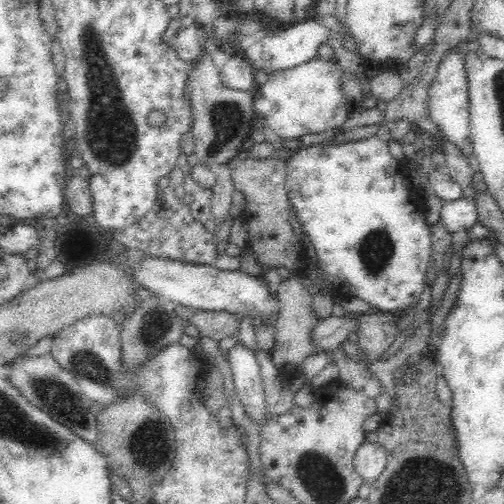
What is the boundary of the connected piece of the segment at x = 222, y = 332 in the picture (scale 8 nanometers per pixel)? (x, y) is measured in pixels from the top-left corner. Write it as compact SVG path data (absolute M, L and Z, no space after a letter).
M198 310L188 323L200 331L200 338L208 337L218 342L236 335L241 328L236 316L224 311Z

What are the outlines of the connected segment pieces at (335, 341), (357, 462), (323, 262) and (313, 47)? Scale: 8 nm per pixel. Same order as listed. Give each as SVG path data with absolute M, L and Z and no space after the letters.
M328 316L320 318L314 332L312 341L316 349L322 351L335 350L342 342L346 341L351 333L358 330L358 318Z
M365 440L356 450L353 463L363 482L371 485L385 469L387 463L385 448L377 442Z
M376 135L364 138L362 140L348 140L342 144L313 144L310 146L301 146L290 158L285 160L286 180L285 188L288 191L289 204L296 210L296 216L302 225L303 232L308 235L309 241L314 245L316 255L318 256L319 267L324 270L328 282L332 286L339 286L351 297L358 297L370 303L373 309L381 312L395 312L398 314L408 306L416 305L425 287L425 278L431 256L431 228L426 224L424 212L421 207L415 204L410 192L404 186L404 176L400 174L400 162L392 156L389 144L384 142Z
M305 20L302 23L292 24L292 28L286 28L286 30L282 27L282 32L276 36L263 35L258 42L248 46L245 55L258 70L264 70L266 75L272 75L274 72L292 69L312 60L317 56L319 46L323 43L327 44L326 40L332 35L330 29L319 20Z

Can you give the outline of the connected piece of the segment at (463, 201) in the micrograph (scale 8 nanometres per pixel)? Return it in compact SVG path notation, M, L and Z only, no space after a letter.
M464 197L445 201L441 207L440 221L451 233L471 228L478 222L475 202Z

